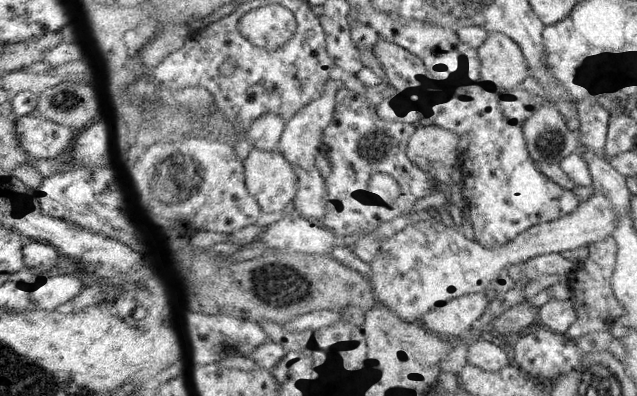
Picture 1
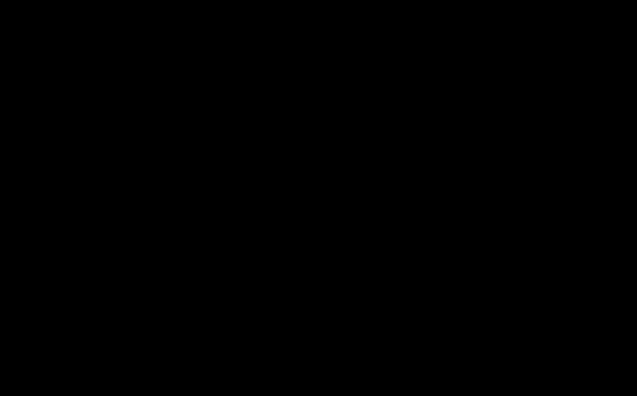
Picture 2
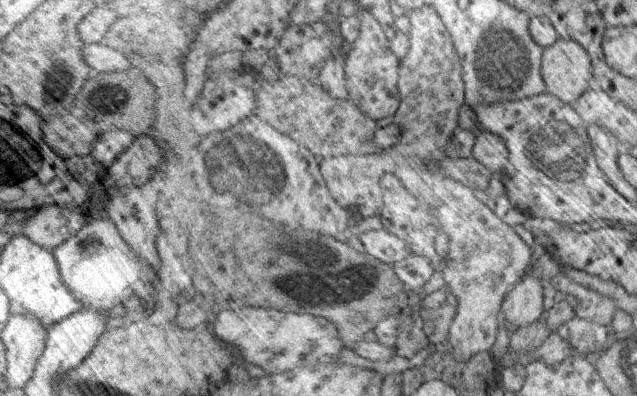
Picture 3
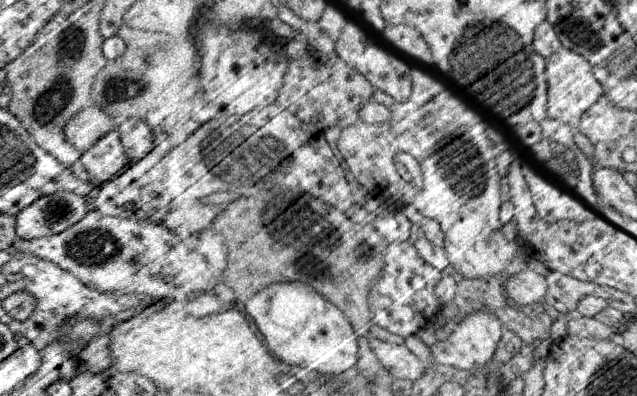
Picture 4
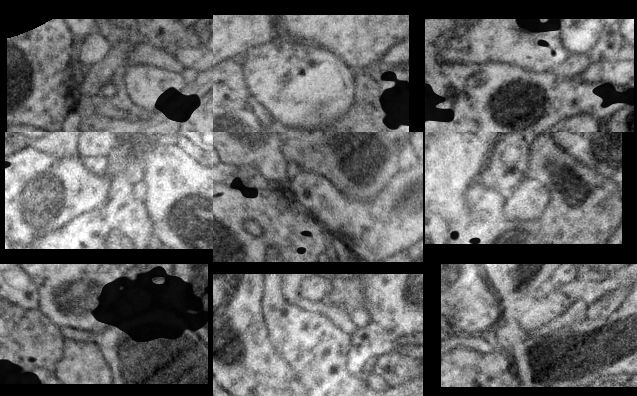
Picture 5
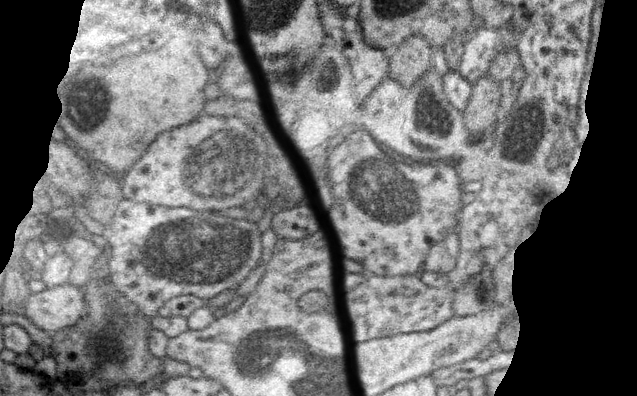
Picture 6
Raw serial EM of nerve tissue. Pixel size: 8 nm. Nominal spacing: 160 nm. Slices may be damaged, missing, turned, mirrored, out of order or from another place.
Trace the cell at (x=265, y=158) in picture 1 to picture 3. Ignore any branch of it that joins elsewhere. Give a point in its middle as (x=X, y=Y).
(x=487, y=262)

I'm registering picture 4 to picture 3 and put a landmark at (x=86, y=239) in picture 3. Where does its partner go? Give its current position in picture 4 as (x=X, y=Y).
(x=85, y=238)

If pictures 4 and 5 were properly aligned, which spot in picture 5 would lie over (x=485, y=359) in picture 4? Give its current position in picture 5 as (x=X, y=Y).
(x=139, y=82)

